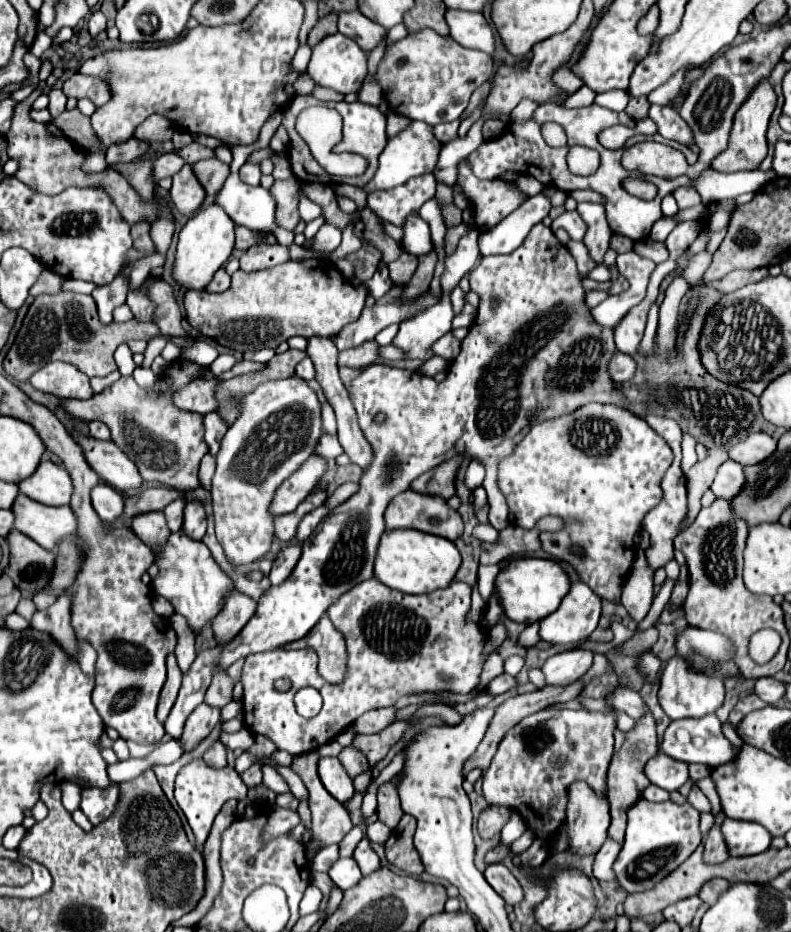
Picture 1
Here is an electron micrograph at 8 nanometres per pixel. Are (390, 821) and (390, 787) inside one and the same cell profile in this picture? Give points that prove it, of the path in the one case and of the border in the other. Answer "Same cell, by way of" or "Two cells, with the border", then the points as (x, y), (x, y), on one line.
Same cell, by way of (391, 804)

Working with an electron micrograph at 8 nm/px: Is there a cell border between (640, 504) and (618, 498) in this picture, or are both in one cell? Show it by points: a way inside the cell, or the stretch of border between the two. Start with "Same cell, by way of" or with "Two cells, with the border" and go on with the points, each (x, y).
Same cell, by way of (627, 505)

